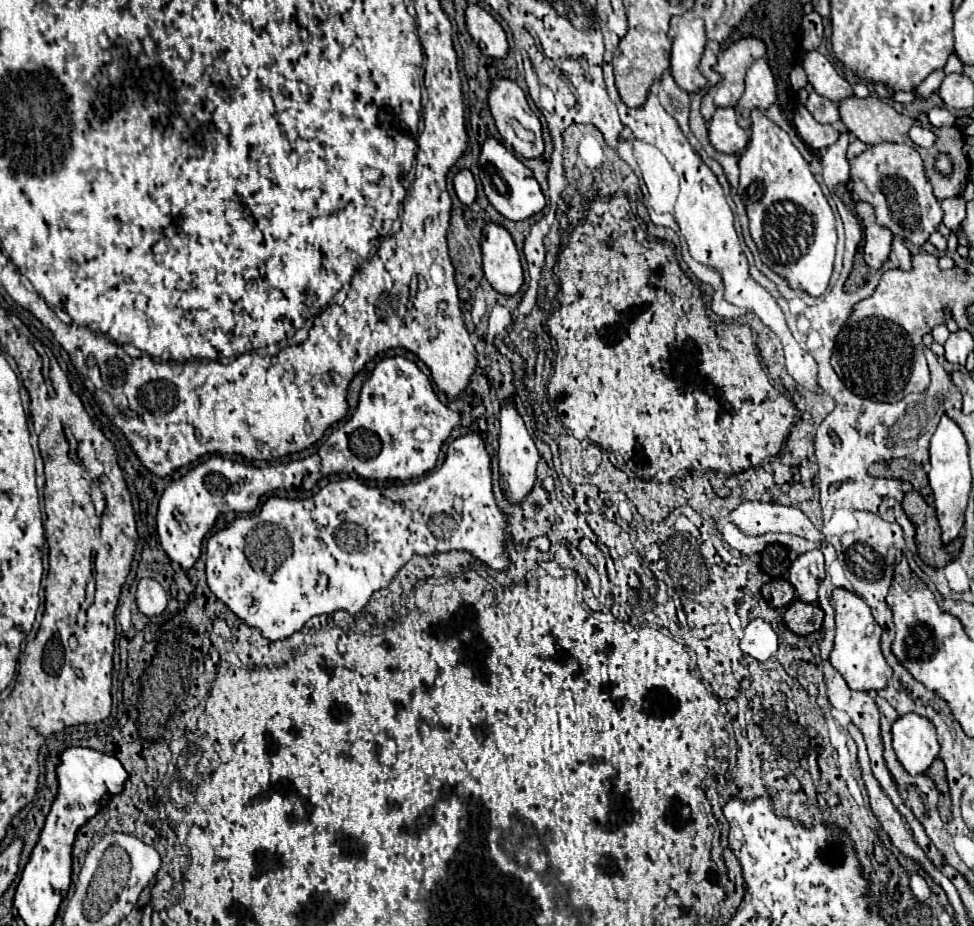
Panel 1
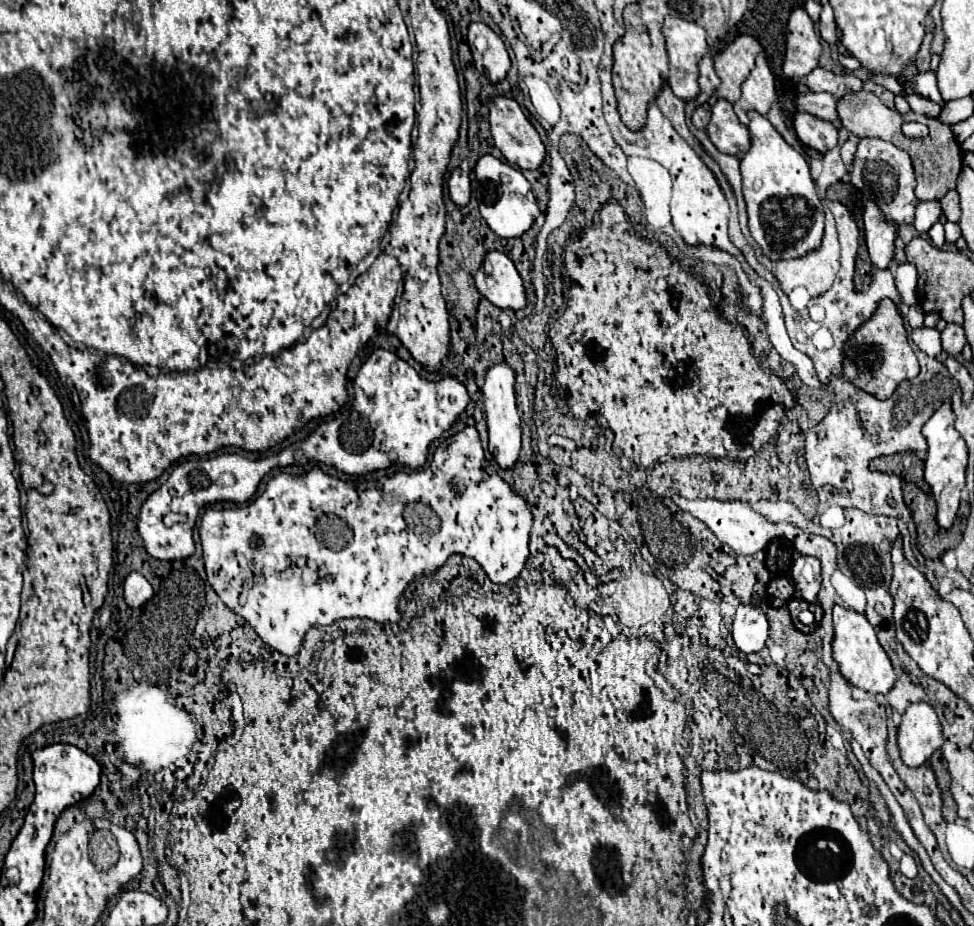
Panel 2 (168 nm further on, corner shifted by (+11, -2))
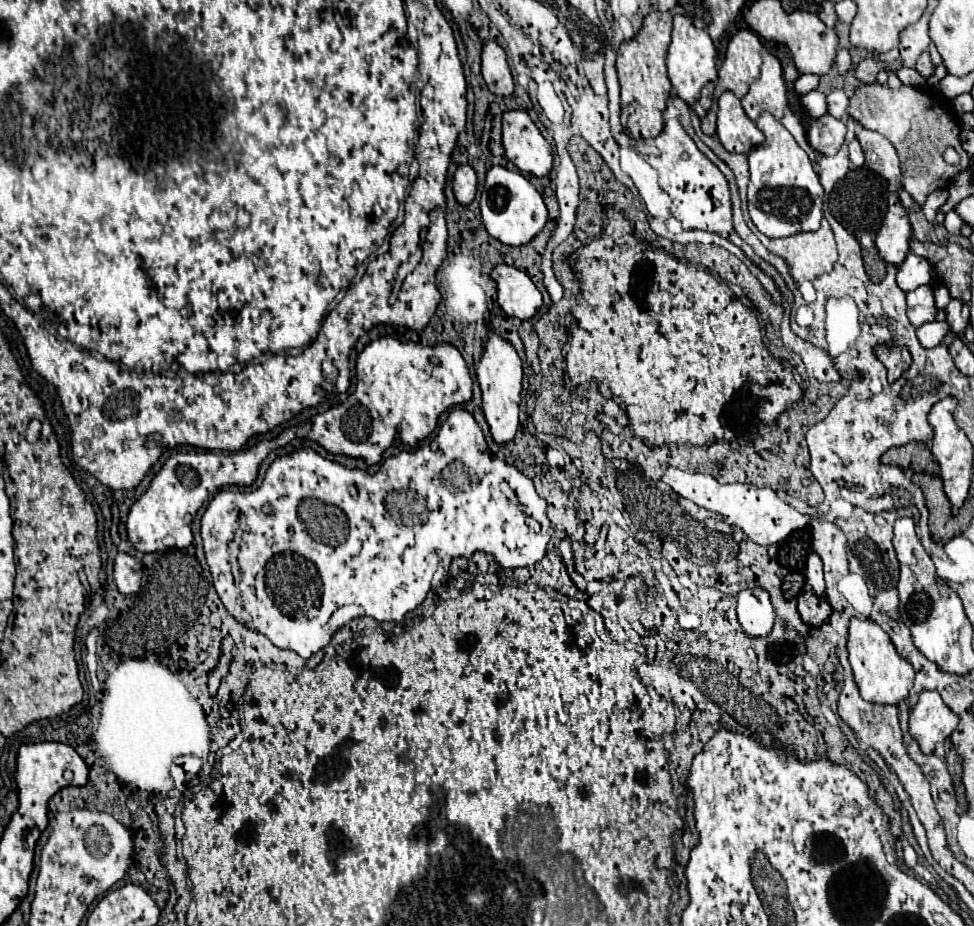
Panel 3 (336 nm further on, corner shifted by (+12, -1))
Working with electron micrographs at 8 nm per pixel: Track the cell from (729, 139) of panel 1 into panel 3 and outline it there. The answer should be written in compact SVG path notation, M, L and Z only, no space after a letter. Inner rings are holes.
M732 92L718 98L718 128L716 134L728 152L748 154L764 142L764 134L742 110L740 100Z

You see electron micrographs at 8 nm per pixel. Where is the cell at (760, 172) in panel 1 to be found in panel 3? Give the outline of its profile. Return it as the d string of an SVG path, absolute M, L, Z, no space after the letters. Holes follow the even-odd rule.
M762 112L760 118L756 120L756 126L764 132L766 140L748 154L748 162L750 162L748 212L750 212L752 222L768 238L786 238L786 236L792 236L792 234L800 234L800 232L816 232L818 226L820 226L820 220L822 220L824 188L820 186L818 174L814 172L806 152L794 142L792 134L772 114Z

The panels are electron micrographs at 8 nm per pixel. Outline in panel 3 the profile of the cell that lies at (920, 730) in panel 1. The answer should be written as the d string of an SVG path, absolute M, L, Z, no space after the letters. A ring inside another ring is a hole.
M922 692L918 698L918 704L912 708L910 712L910 720L908 720L908 730L910 736L918 742L922 754L932 754L936 744L942 744L958 726L958 716L942 702L938 692Z

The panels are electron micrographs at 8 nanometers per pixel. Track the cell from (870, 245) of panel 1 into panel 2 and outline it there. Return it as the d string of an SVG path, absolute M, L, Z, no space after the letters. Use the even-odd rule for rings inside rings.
M869 201L865 205L863 221L865 221L865 239L867 239L871 263L879 269L887 269L891 265L893 253L895 253L893 243L897 237L897 225L887 223L883 211L873 201Z

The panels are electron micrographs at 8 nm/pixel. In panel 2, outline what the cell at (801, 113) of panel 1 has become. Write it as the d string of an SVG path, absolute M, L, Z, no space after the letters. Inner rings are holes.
M797 113L793 117L793 127L801 143L825 153L837 145L837 127L831 121L819 119L811 113Z

